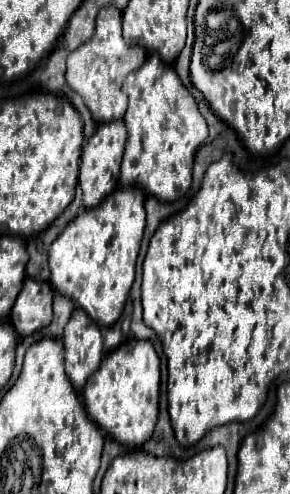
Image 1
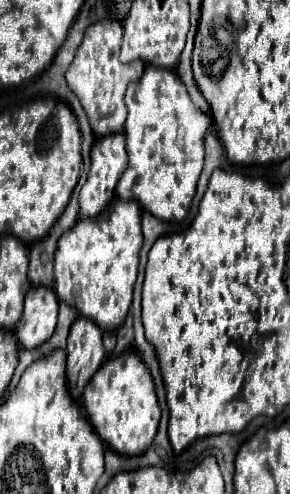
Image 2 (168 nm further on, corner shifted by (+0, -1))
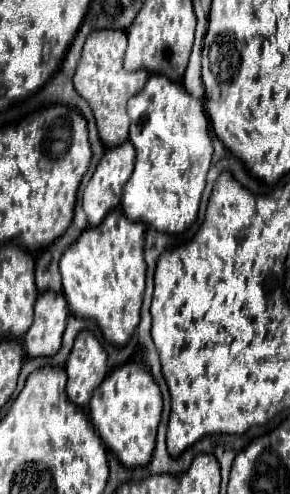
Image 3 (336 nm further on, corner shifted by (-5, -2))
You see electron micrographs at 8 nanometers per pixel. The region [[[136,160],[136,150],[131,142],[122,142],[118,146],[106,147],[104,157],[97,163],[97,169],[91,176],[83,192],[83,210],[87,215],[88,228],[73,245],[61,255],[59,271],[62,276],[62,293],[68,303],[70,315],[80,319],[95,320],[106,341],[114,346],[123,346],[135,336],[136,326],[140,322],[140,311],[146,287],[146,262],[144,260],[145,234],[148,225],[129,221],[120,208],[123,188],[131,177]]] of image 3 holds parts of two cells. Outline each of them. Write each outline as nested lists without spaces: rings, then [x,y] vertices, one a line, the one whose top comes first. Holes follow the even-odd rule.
[[[122,142],[118,146],[104,149],[104,157],[101,157],[101,161],[97,163],[97,169],[91,176],[82,196],[82,208],[85,211],[85,215],[87,215],[90,227],[98,226],[98,223],[101,223],[102,219],[106,218],[110,210],[120,208],[123,188],[133,173],[135,160],[136,150],[131,142]]]
[[[121,208],[110,210],[98,226],[90,227],[61,255],[62,293],[70,315],[95,320],[106,341],[123,346],[135,336],[146,287],[144,260],[148,225],[129,221]]]

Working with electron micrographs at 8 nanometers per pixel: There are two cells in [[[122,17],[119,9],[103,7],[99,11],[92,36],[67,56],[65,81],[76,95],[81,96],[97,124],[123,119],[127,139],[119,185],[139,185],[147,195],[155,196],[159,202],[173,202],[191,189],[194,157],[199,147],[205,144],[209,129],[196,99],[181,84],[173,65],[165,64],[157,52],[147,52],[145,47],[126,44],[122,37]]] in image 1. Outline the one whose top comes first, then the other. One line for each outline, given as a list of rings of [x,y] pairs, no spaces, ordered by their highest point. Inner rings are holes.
[[[103,7],[96,17],[92,36],[67,56],[65,81],[76,95],[81,96],[97,124],[123,119],[127,110],[123,81],[128,73],[144,64],[148,55],[145,47],[126,44],[122,37],[122,17],[119,9]]]
[[[148,52],[144,64],[136,71],[128,73],[123,81],[123,92],[127,95],[127,110],[123,121],[127,129],[127,139],[121,162],[119,185],[131,187],[139,185],[147,195],[155,196],[159,202],[173,202],[191,189],[194,157],[209,136],[206,120],[202,117],[198,103],[193,98],[173,65],[165,62],[157,52]]]

